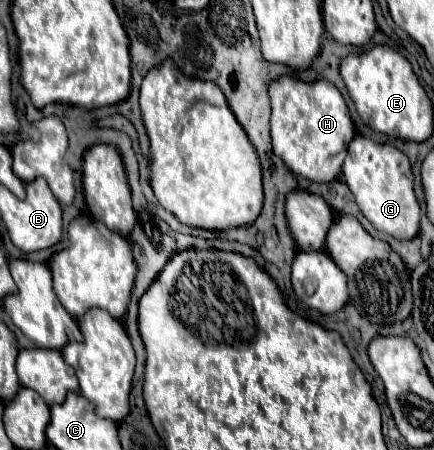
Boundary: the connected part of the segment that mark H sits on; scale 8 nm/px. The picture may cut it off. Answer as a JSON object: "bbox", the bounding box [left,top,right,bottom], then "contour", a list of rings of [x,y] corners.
{"bbox":[270,76,354,182],"contour":[[[280,76],[278,80],[274,80],[274,84],[270,84],[270,104],[272,104],[270,124],[272,124],[274,154],[280,156],[294,174],[308,178],[312,182],[332,182],[334,178],[338,178],[342,162],[346,158],[348,144],[354,138],[354,124],[340,90],[326,80],[304,82],[296,76]]]}

